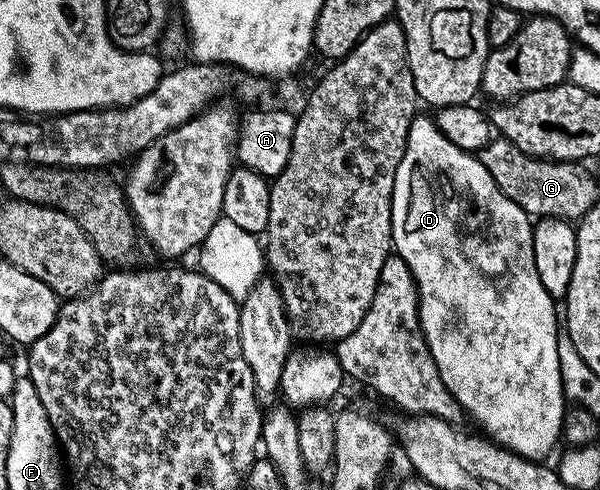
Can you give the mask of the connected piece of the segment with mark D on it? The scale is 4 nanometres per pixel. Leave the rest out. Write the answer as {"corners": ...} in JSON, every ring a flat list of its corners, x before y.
{"corners":[[417,115,413,119,413,123,409,127,409,135,407,136,407,142,405,143,405,155,401,155,401,163,397,167,397,175,393,179,393,195,391,196,391,243,394,252,401,259,405,259,405,263,410,267,411,274,415,280,415,286,419,292,419,322,423,328,423,334,427,340,427,346,429,351,433,355,433,359,437,363,437,371,441,375,441,379,445,383,445,387,453,395,453,399,457,399,460,410,464,414,467,413,484,429,482,432,486,434,490,440,494,441,496,445,503,446,504,449,510,449,511,452,519,454,520,457,528,459,543,459,543,456,554,447,555,444,560,444,563,436,563,419,567,415,569,408,569,401,564,397,563,385,561,377,561,364,558,363,558,331,561,326,561,317,555,314,555,305,557,305,556,298,549,295,549,291,545,291,545,286,541,284,541,275,537,275,537,267,535,266,535,256,533,255,533,221,532,218,528,217,527,212,521,207,517,207,517,203,513,203,513,199,509,199,501,192,497,187,497,183,493,183,493,175,489,175,489,171,486,169,481,162,479,162,478,156,474,152,457,147,453,142,442,134,441,130,438,129,436,122,429,116,423,117,424,115]]}

